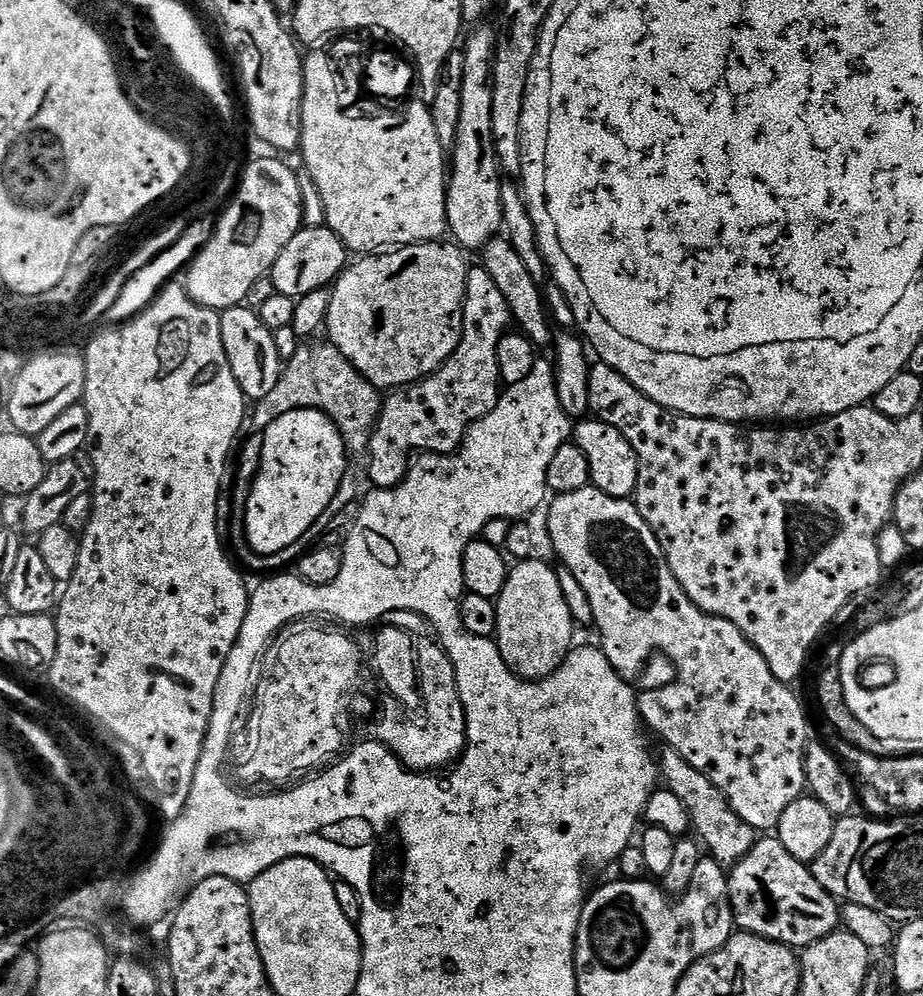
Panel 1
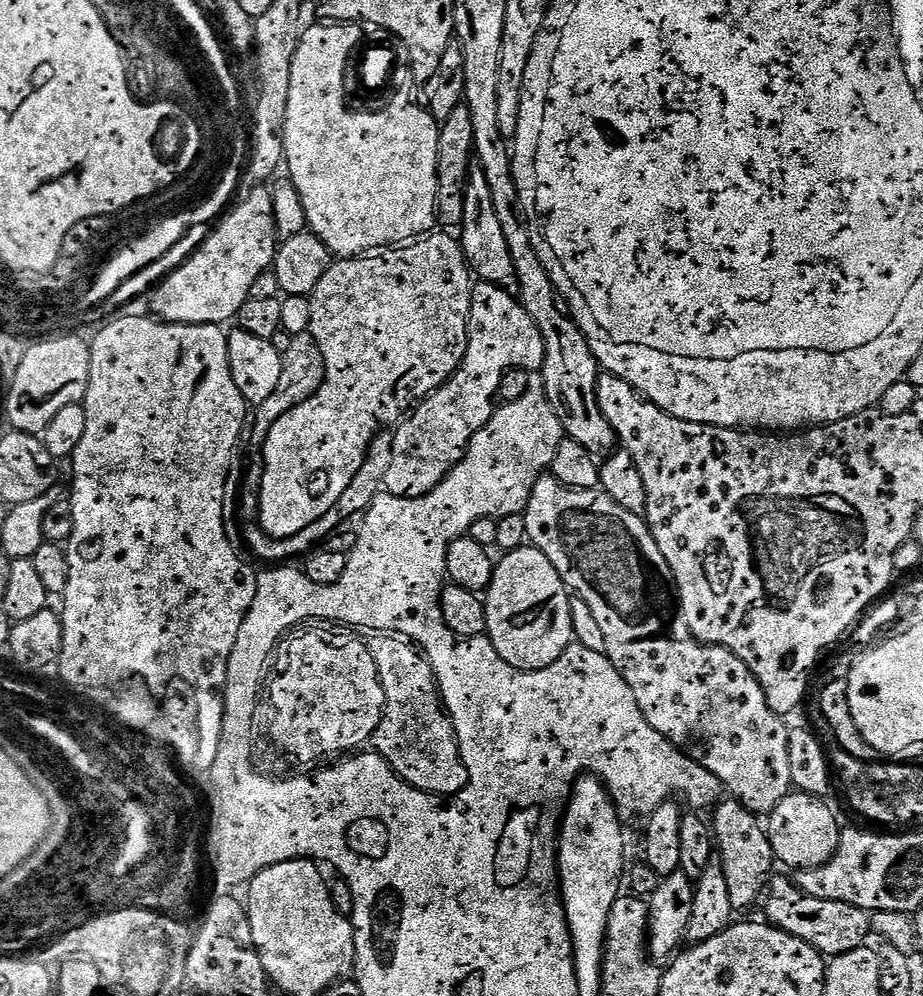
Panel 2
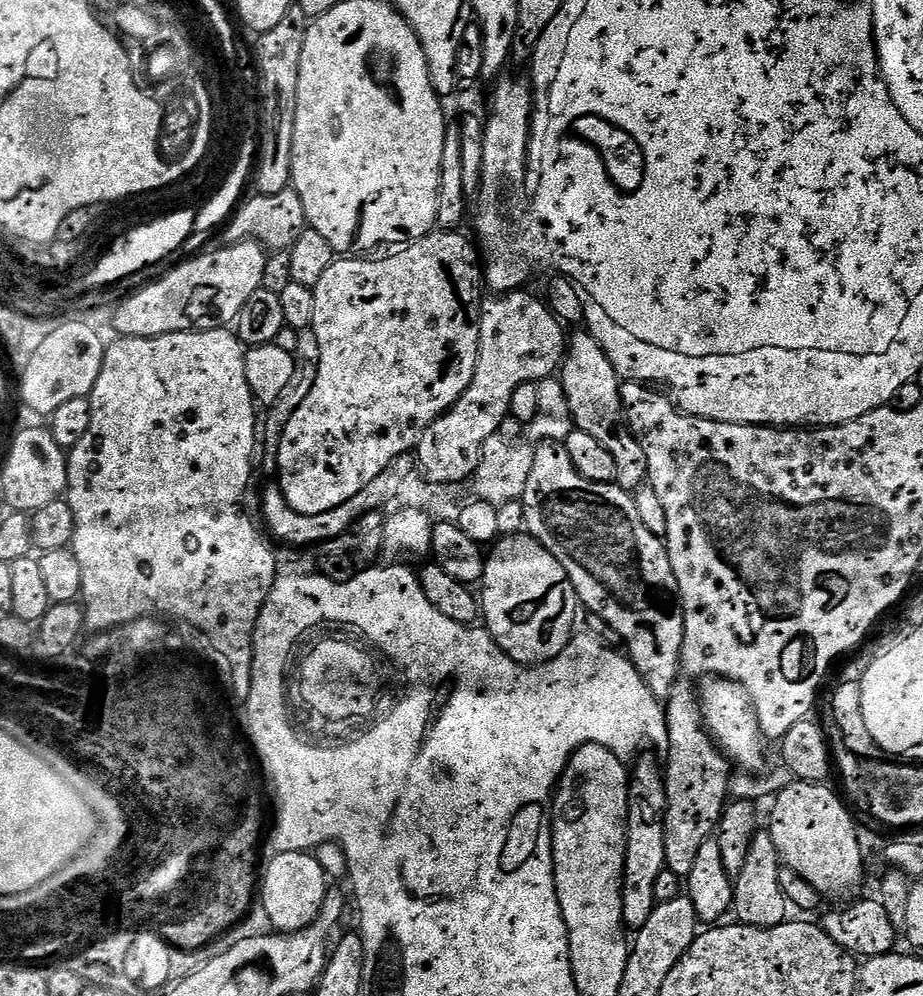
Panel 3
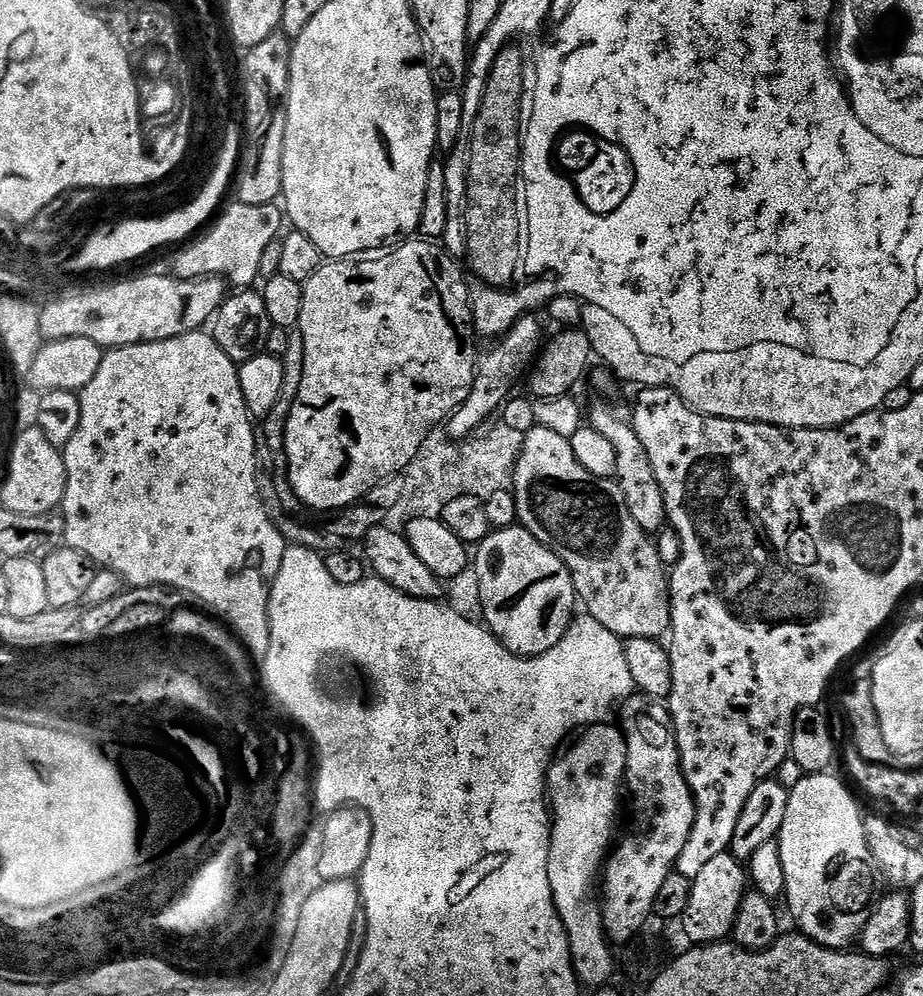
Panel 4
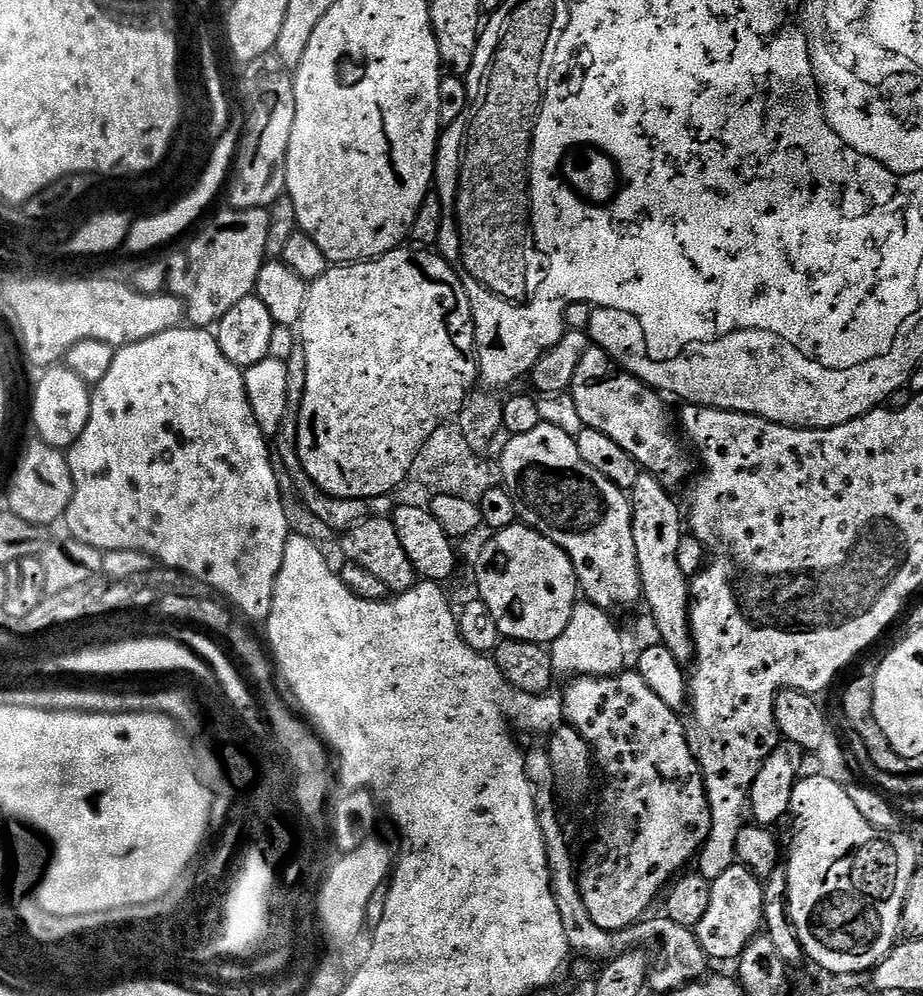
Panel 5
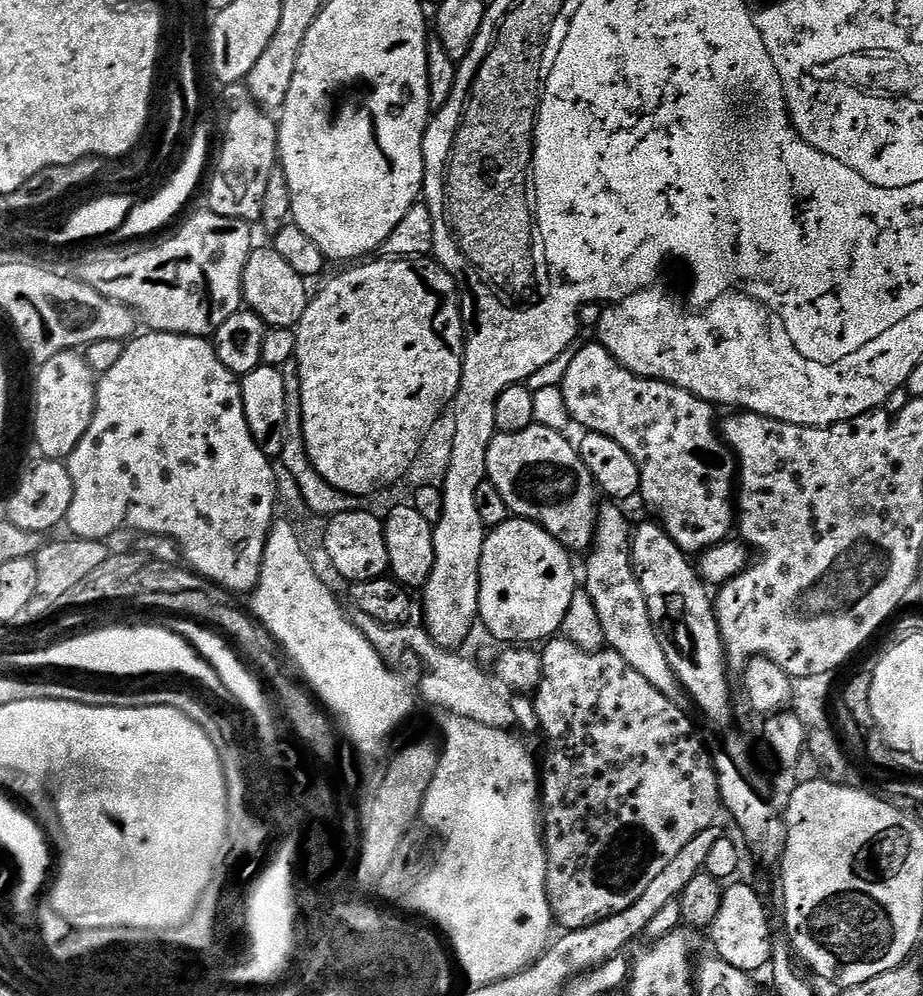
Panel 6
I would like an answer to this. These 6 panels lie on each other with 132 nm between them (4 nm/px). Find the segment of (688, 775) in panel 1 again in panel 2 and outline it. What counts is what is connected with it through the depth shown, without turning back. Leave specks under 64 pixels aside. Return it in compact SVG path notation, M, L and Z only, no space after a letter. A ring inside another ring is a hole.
M735 798L721 799L711 813L710 827L715 851L726 874L726 891L730 893L730 906L733 910L752 908L755 904L757 907L774 875L772 864L774 865L776 860L774 850L770 846L767 827L757 813L750 811Z

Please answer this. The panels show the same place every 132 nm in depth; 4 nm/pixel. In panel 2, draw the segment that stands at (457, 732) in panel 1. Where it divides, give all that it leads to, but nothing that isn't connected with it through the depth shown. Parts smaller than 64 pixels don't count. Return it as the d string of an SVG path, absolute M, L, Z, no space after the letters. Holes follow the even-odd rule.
M367 646L378 666L379 681L386 694L382 722L372 732L373 751L383 757L400 779L420 792L451 798L469 782L461 758L451 716L444 709L436 675L424 654L408 646Z

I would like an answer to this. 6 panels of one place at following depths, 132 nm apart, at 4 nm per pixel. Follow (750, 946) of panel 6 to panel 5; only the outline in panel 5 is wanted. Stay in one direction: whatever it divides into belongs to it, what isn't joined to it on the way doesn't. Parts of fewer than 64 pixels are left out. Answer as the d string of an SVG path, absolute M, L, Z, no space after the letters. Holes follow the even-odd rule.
M737 862L726 874L711 881L710 906L694 931L709 961L739 961L746 946L761 931L764 922L764 884L748 868Z

